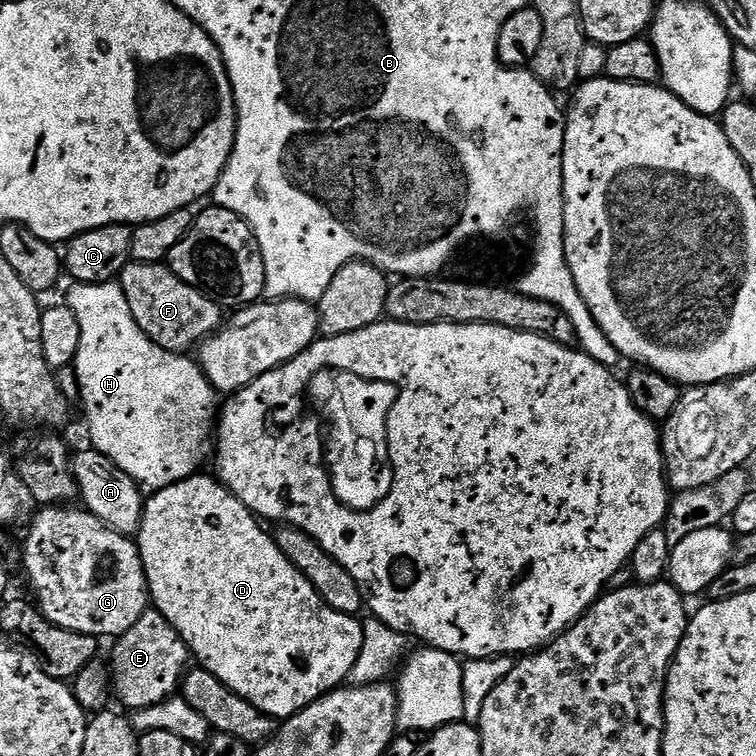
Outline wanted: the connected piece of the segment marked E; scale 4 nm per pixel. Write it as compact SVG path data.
M155 610L144 612L113 644L110 684L115 699L117 696L128 710L158 706L181 691L184 674L190 667L190 653L178 630L166 622L163 614Z

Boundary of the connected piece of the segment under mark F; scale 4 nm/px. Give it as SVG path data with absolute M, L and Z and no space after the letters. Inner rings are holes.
M129 262L121 270L118 283L126 294L126 302L130 302L130 314L134 314L134 322L138 322L140 329L167 352L191 353L222 323L221 305L194 286L182 282L182 278L175 276L171 268L163 263Z

